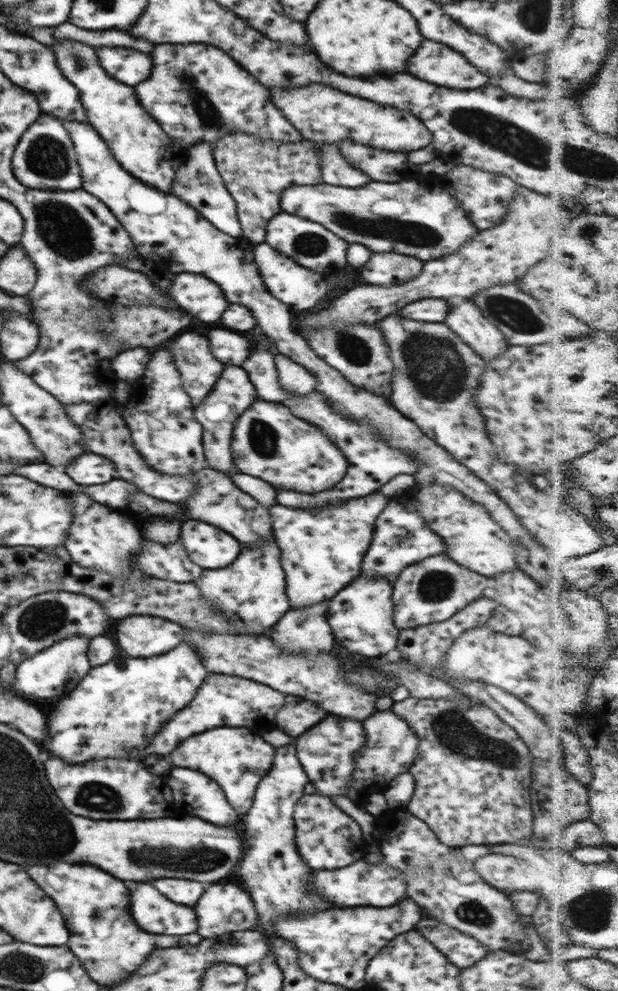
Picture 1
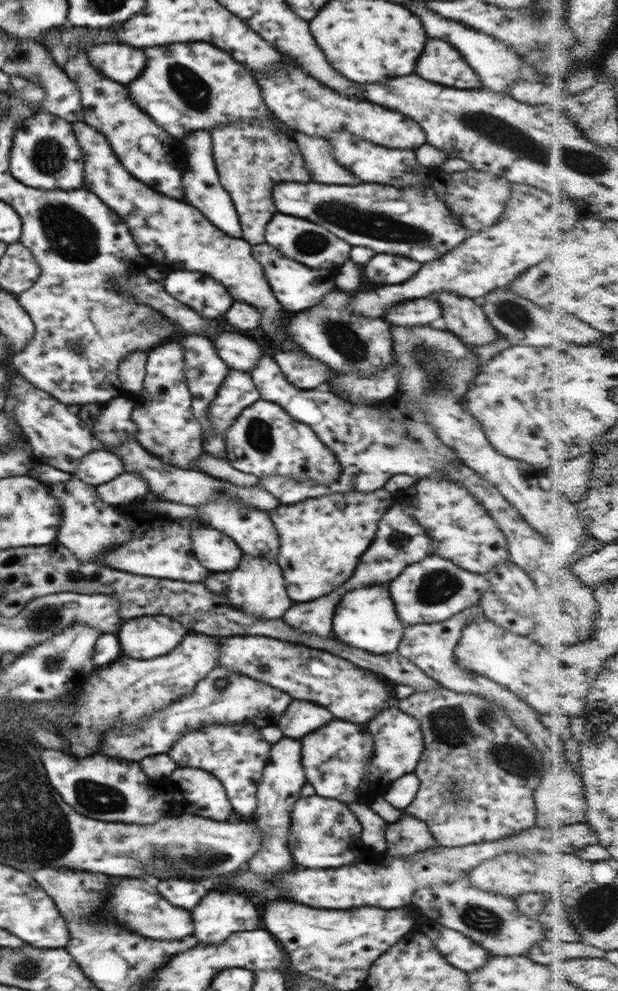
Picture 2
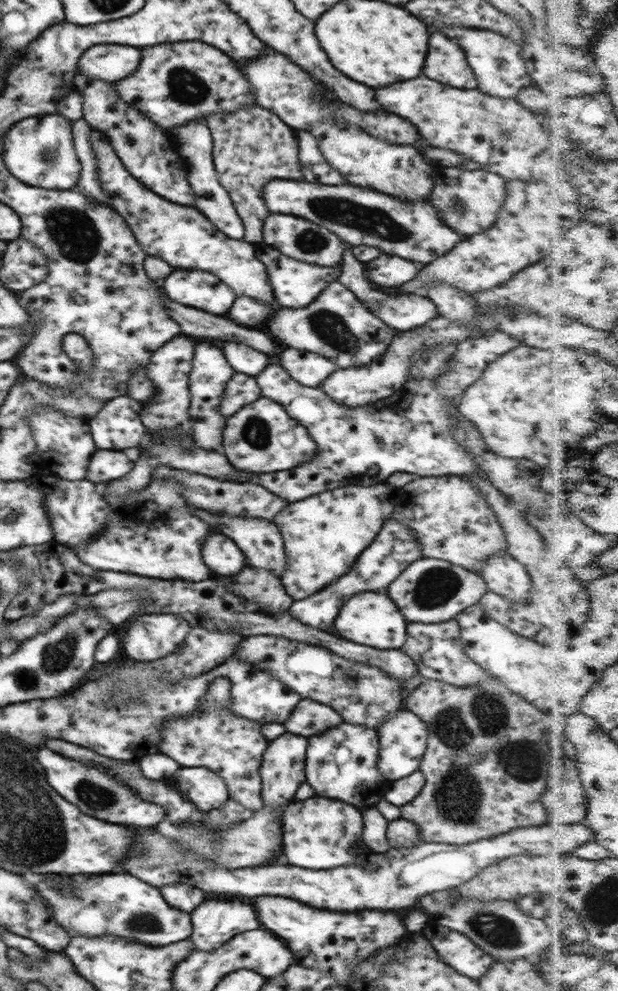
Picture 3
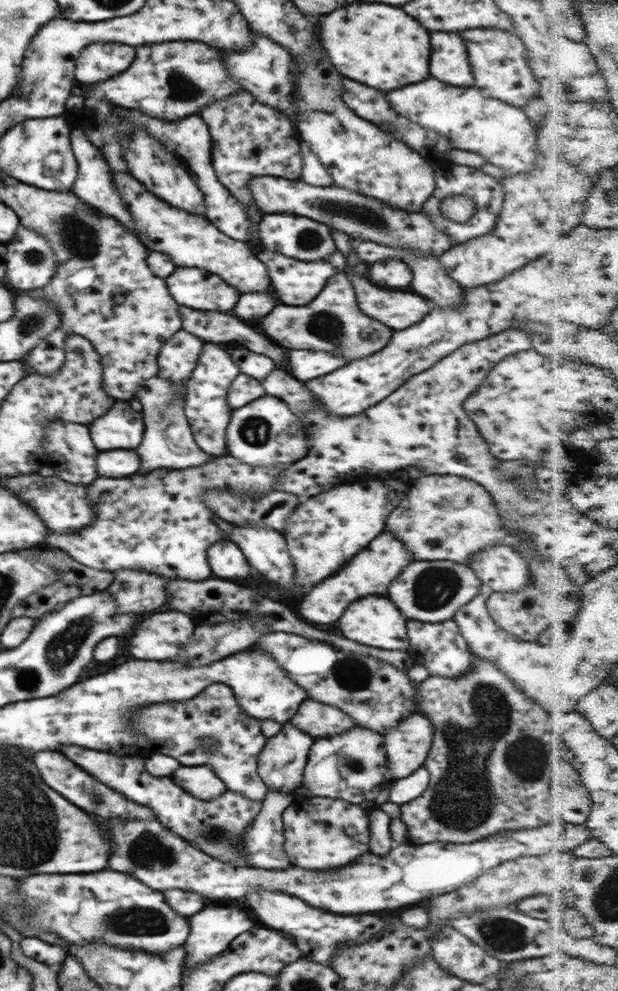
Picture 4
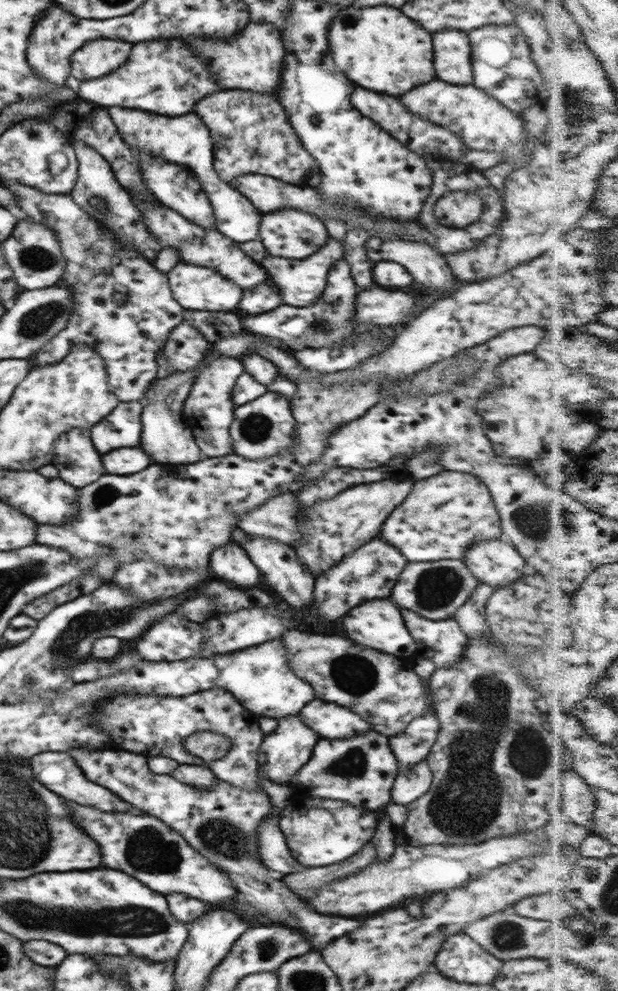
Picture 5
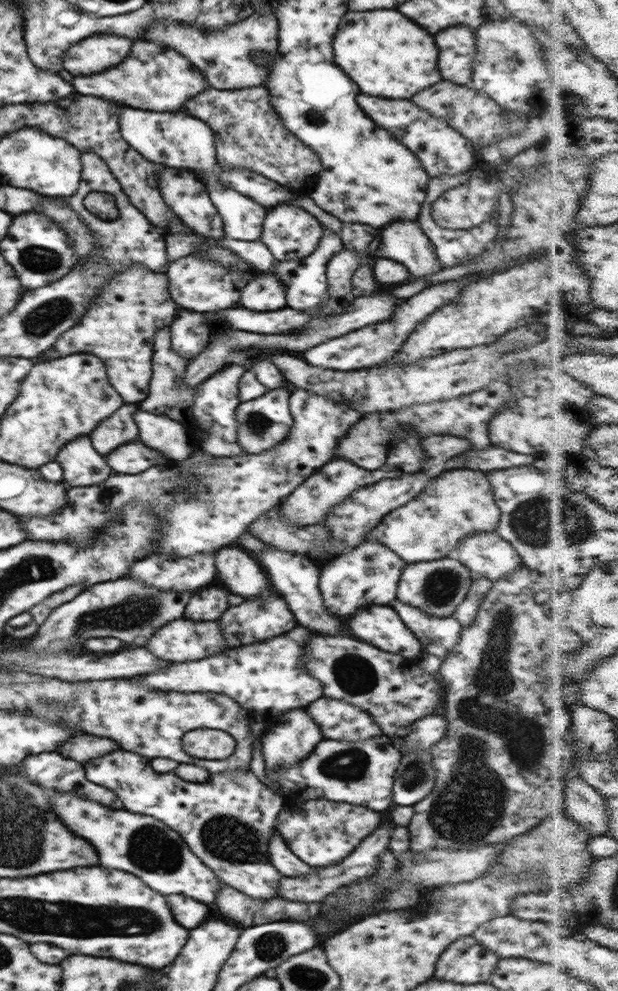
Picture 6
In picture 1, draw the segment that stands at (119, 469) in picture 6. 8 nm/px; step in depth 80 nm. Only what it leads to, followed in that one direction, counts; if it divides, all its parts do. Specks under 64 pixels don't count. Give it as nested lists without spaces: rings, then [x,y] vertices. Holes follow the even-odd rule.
[[[82,454],[73,460],[62,470],[82,486],[102,484],[114,478],[114,464],[100,454]]]

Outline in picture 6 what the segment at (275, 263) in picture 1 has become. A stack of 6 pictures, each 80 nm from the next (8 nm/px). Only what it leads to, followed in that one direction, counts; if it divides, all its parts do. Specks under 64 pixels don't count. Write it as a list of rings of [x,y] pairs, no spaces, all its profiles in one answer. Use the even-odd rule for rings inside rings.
[[[327,228],[323,229],[323,235],[319,245],[310,256],[300,260],[286,262],[278,261],[272,267],[272,274],[278,276],[278,280],[286,286],[286,304],[290,308],[302,310],[304,312],[314,312],[318,310],[324,300],[328,298],[328,282],[326,282],[326,264],[328,260],[342,250],[342,239],[339,233],[332,232]]]

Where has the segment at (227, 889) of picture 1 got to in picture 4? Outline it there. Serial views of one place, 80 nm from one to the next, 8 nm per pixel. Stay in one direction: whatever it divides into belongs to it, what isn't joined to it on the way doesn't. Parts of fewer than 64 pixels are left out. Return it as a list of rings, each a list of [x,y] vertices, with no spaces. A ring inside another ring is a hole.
[[[207,902],[202,910],[199,910],[190,918],[190,936],[186,940],[186,952],[183,968],[207,963],[213,956],[223,953],[230,942],[239,934],[254,928],[254,922],[250,919],[248,909],[238,906],[225,906],[213,902]]]

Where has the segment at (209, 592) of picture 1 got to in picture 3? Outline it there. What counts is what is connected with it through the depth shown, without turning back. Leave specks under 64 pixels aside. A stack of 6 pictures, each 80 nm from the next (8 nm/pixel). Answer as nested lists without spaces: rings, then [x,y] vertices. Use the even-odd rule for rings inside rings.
[[[249,564],[235,575],[220,576],[218,582],[226,584],[240,598],[260,606],[287,610],[294,601],[285,591],[279,576]]]

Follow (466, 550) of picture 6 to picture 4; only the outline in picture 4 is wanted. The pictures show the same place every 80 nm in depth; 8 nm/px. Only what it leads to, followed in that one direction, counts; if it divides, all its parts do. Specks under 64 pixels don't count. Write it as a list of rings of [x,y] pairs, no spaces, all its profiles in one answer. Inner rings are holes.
[[[503,544],[477,552],[469,566],[494,593],[519,592],[532,581],[526,559]]]

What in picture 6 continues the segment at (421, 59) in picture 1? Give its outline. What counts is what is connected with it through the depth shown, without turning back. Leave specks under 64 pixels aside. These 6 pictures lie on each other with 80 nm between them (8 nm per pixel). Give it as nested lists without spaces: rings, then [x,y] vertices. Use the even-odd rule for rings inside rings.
[[[452,26],[434,36],[440,50],[438,68],[442,78],[459,85],[470,85],[472,60],[476,52],[475,30],[466,26]]]

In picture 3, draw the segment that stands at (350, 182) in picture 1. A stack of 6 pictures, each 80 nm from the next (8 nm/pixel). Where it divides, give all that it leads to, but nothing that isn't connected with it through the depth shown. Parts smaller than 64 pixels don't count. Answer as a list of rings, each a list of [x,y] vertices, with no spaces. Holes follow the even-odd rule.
[[[296,131],[299,147],[299,161],[302,166],[303,181],[312,184],[342,185],[344,178],[322,156],[316,138],[308,131]]]

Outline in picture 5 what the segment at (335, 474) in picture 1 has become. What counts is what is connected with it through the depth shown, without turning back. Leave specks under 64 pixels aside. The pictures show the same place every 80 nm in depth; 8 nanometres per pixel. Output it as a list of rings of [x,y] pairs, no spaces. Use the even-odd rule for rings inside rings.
[[[266,392],[252,402],[236,406],[234,420],[229,428],[233,453],[248,460],[262,460],[281,452],[289,452],[297,442],[297,425],[292,415],[290,400],[278,396],[277,392]]]

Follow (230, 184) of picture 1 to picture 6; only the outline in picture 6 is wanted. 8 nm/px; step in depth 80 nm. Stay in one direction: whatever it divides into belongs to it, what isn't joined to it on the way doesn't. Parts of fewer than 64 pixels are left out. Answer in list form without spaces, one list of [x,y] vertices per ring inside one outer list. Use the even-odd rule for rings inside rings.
[[[263,85],[234,90],[218,90],[209,86],[185,104],[184,112],[203,120],[212,129],[217,151],[213,160],[220,166],[249,169],[307,196],[316,187],[319,174],[324,170],[320,157],[283,125],[270,102],[268,89]]]

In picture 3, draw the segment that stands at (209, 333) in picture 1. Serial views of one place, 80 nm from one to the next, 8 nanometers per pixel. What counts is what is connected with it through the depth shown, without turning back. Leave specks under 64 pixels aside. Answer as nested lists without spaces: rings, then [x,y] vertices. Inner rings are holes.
[[[224,342],[222,346],[226,360],[236,373],[244,373],[255,377],[258,372],[262,372],[268,364],[268,356],[250,348],[247,344],[236,344],[236,342]]]

